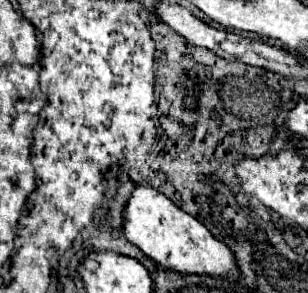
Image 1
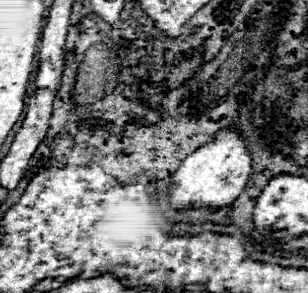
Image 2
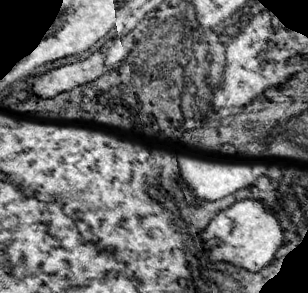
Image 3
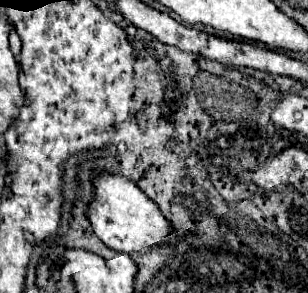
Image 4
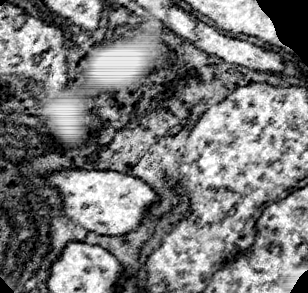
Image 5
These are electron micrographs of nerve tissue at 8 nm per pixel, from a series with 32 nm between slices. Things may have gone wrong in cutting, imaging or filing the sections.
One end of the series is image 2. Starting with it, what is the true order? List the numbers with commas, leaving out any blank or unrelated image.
2, 4, 5, 3, 1

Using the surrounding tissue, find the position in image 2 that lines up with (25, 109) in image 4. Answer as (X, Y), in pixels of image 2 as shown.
(116, 268)

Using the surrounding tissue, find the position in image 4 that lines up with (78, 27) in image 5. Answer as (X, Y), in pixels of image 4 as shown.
(285, 132)

